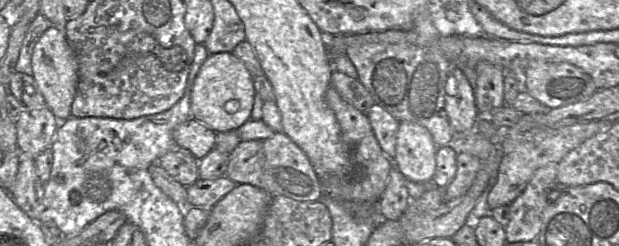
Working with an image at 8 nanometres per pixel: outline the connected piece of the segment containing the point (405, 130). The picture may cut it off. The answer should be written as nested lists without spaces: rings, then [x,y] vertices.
[[[400,122],[393,165],[407,180],[431,182],[436,172],[436,151],[430,132],[412,122]]]

